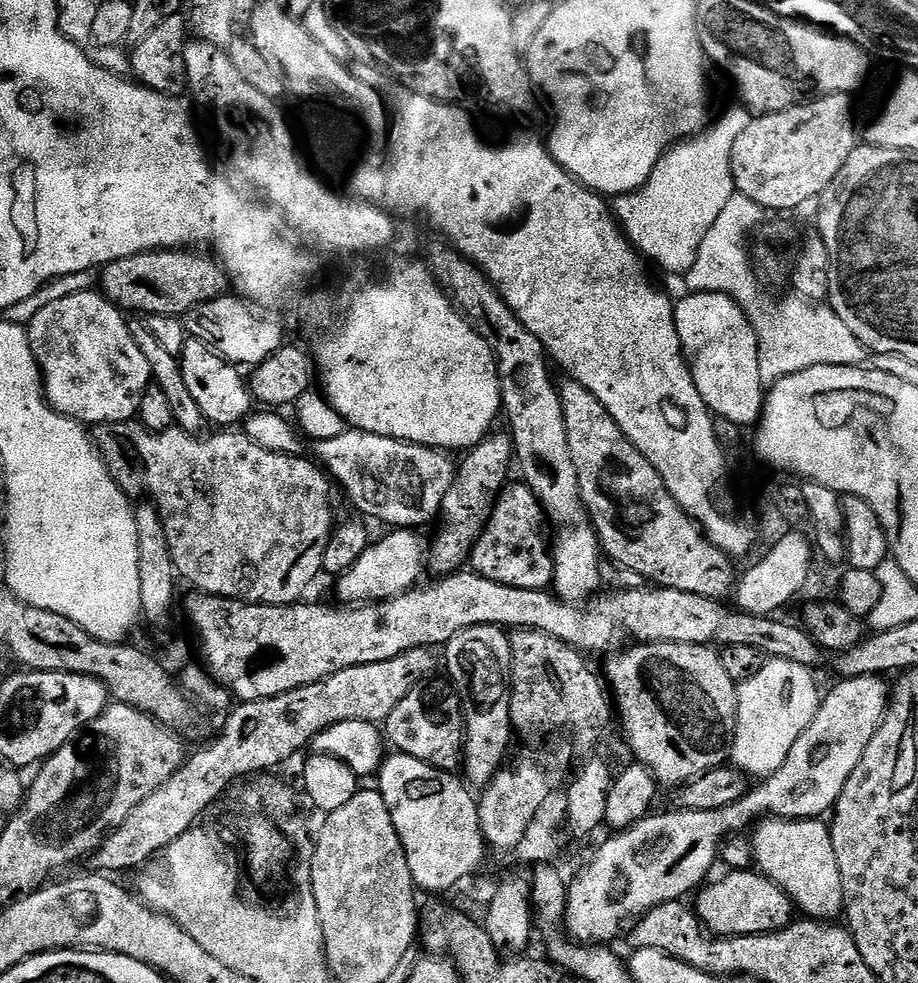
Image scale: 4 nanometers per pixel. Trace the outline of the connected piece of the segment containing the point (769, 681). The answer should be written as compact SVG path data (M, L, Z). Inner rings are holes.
M769 659L762 670L739 685L736 693L736 735L730 760L752 778L773 776L786 762L794 742L810 726L820 708L822 692L816 689L813 669L789 660Z

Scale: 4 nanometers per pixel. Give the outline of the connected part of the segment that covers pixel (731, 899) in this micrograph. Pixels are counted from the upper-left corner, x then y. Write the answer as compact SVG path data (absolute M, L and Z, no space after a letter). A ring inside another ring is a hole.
M732 870L727 875L717 884L701 887L694 896L695 914L713 936L764 936L793 923L792 900L769 876L759 870Z

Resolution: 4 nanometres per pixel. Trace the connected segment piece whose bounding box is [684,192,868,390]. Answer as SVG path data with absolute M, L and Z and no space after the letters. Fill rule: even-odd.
M734 192L730 201L726 202L725 209L722 210L717 221L707 231L706 238L702 240L702 245L699 246L698 250L698 258L695 259L690 270L684 274L686 290L689 293L724 293L739 303L759 339L760 380L766 390L772 388L782 378L788 377L790 374L800 373L812 366L854 365L861 367L865 365L868 350L850 328L838 318L831 307L799 302L794 298L776 303L764 294L758 284L760 280L747 248L751 234L763 223L762 216L764 216L763 208L758 206L756 202L750 201L750 198L745 195Z

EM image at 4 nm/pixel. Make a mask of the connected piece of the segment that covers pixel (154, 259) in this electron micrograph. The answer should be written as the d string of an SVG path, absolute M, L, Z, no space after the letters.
M160 248L156 252L134 254L130 258L118 258L114 262L103 265L98 272L98 288L111 304L125 313L144 312L148 316L179 316L190 311L203 300L212 300L215 296L225 295L230 281L223 268L211 255L199 256L196 250L179 248Z

